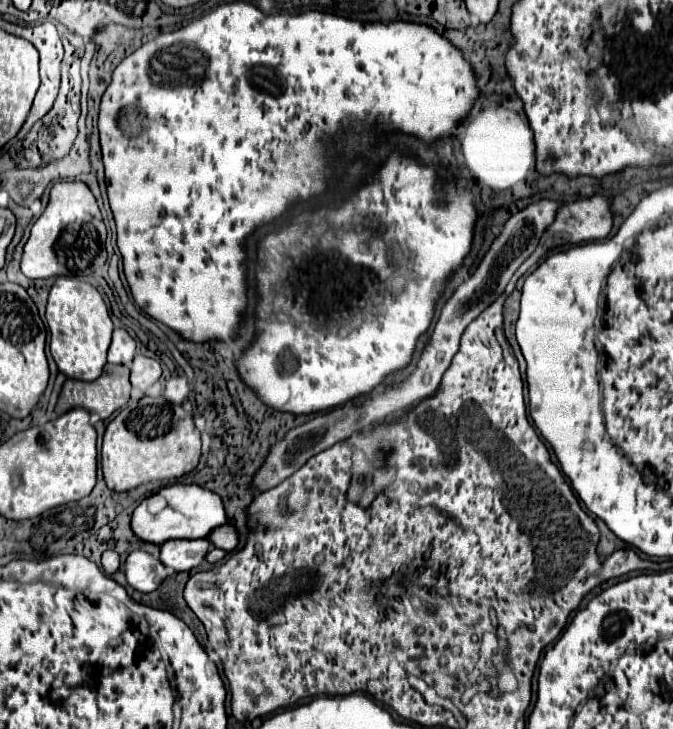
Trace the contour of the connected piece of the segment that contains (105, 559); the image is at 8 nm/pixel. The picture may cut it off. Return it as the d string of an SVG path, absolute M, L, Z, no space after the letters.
M105 551L101 555L101 565L107 575L113 575L119 569L119 555L115 551Z

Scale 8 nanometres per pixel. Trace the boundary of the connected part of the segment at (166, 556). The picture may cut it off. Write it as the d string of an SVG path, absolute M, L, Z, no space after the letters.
M169 539L161 545L159 559L173 571L191 571L203 563L209 549L209 539Z

